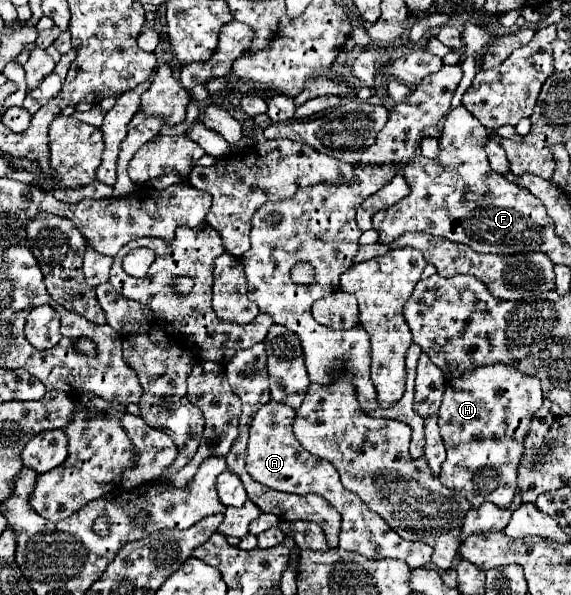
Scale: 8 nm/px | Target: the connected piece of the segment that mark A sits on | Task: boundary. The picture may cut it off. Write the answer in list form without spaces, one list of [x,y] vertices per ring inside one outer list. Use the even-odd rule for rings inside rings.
[[[270,400],[264,404],[250,426],[250,440],[246,448],[246,470],[248,474],[274,490],[290,492],[290,494],[318,494],[326,498],[340,514],[342,514],[342,530],[340,530],[340,548],[358,552],[366,558],[396,558],[406,562],[410,568],[422,568],[432,562],[432,548],[424,542],[406,542],[400,538],[376,512],[372,512],[356,494],[348,492],[336,468],[326,462],[318,460],[314,454],[304,450],[300,442],[294,438],[292,422],[294,422],[294,408]]]

